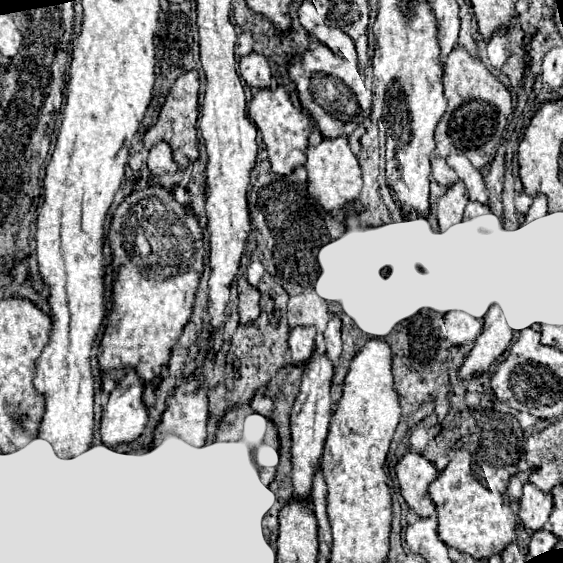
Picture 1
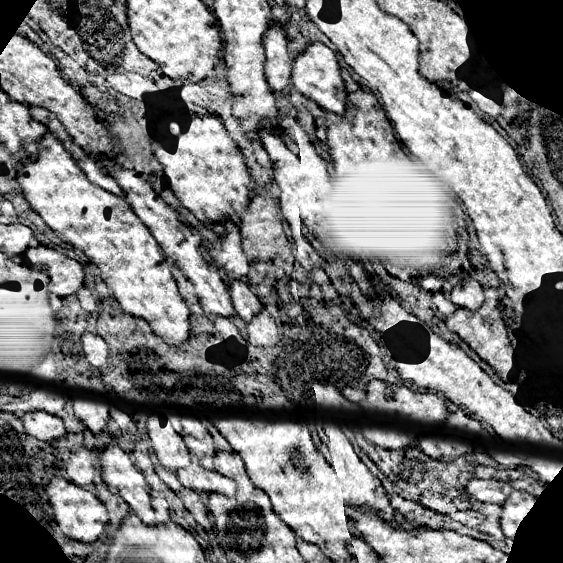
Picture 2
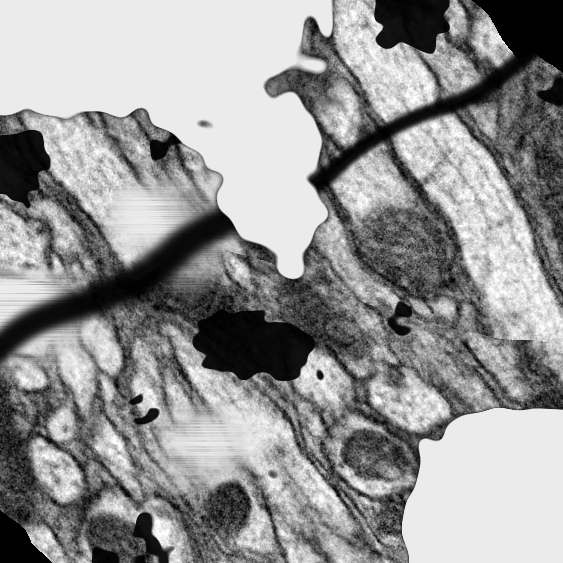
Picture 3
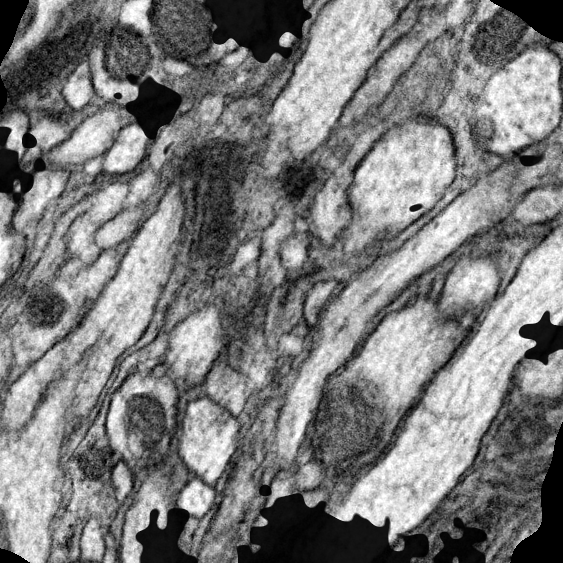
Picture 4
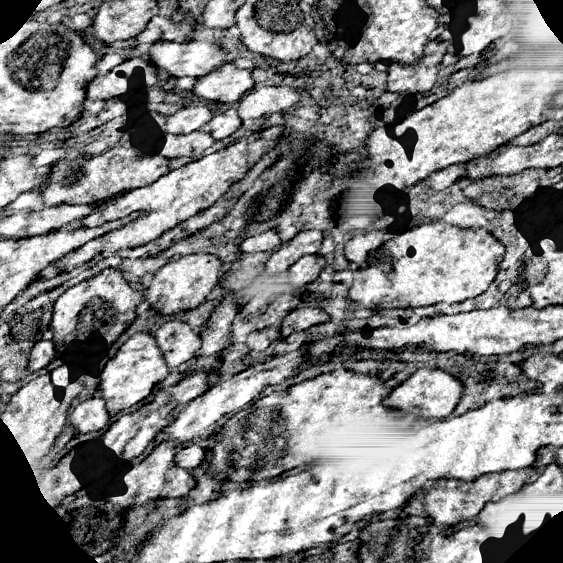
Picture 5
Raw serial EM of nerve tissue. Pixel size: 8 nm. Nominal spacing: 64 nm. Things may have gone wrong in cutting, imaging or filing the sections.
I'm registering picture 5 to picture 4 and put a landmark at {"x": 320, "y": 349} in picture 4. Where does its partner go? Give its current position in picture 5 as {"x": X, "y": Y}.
{"x": 275, "y": 359}

